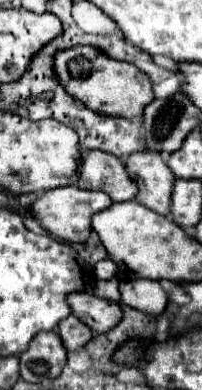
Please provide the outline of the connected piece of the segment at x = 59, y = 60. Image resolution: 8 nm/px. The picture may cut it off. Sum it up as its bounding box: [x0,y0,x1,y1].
[54,45,154,117]

